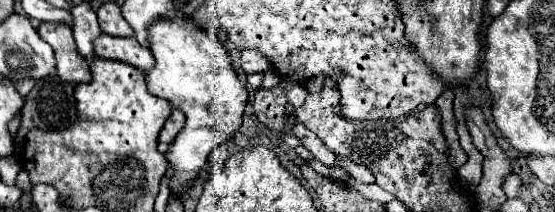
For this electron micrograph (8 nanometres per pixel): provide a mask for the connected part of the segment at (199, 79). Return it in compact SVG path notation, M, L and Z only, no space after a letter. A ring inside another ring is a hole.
M188 16L152 22L148 26L148 42L156 60L154 68L146 74L148 92L166 98L174 108L180 108L186 114L184 128L166 152L168 162L174 166L170 188L182 196L184 188L192 184L198 170L206 164L208 154L218 144L228 142L240 128L248 90L238 80L230 54L220 40L198 28L198 24Z

